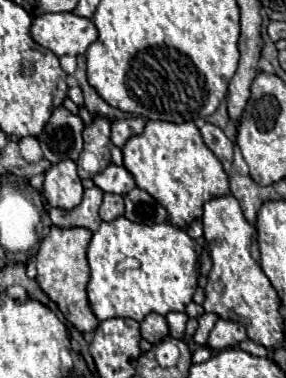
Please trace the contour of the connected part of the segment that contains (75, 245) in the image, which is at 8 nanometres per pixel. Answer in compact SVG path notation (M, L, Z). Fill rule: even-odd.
M51 227L49 235L41 241L37 253L37 281L41 289L59 305L67 321L71 321L79 331L91 333L99 321L91 311L87 299L87 283L89 283L89 265L87 265L87 247L91 241L91 231L85 227Z

